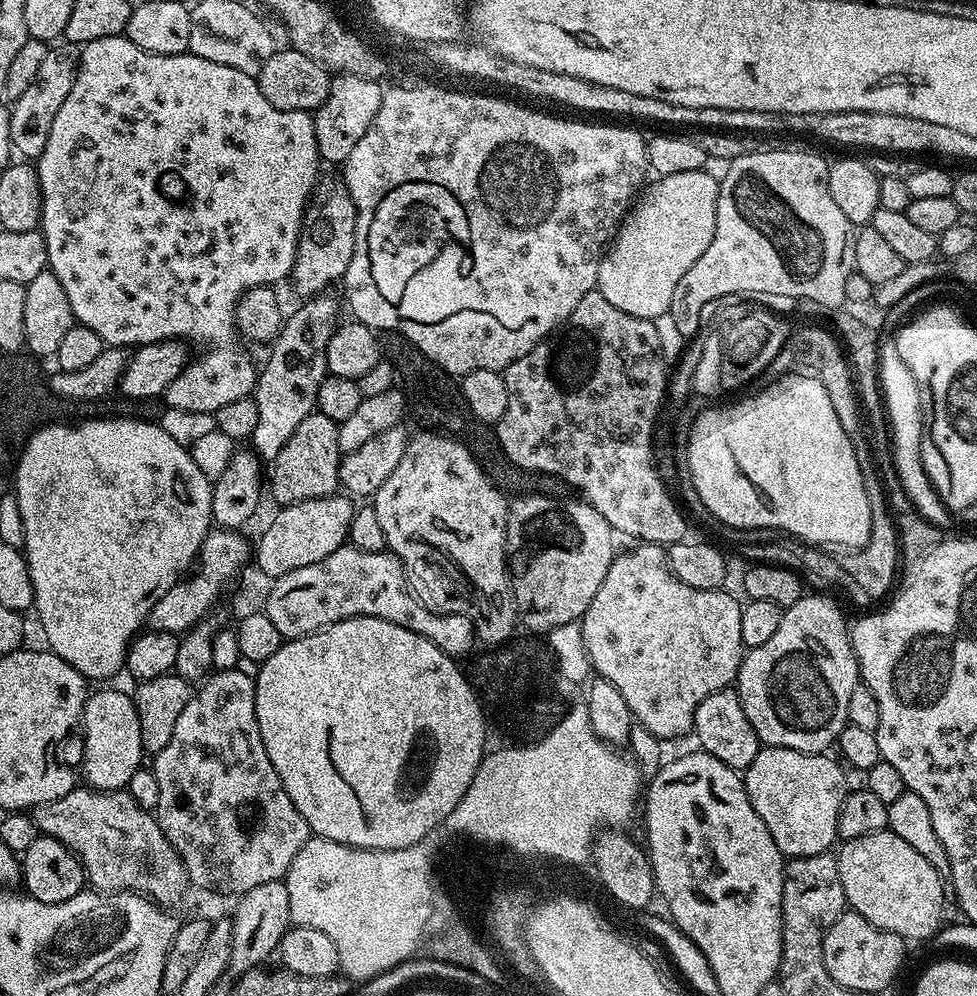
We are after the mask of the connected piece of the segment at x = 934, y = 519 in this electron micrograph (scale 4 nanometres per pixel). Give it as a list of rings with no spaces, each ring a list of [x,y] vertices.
[[[888,338],[879,345],[877,355],[878,384],[883,396],[888,422],[890,424],[890,443],[892,446],[892,461],[896,467],[898,478],[902,482],[902,490],[906,490],[906,498],[930,522],[935,528],[947,530],[954,519],[953,513],[942,502],[942,498],[936,493],[936,488],[930,482],[926,474],[926,466],[922,462],[921,442],[923,440],[924,425],[924,402],[920,395],[920,388],[917,386],[913,372],[902,361],[898,353],[897,344],[893,339]]]

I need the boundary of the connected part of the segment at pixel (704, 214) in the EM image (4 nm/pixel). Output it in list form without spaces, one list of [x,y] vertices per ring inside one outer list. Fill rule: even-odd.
[[[686,170],[682,174],[659,177],[655,182],[657,184],[653,188],[645,187],[637,195],[631,209],[625,212],[623,220],[620,221],[620,227],[617,228],[615,236],[610,241],[610,247],[600,259],[596,279],[596,288],[602,294],[602,298],[606,298],[606,302],[618,306],[618,310],[626,310],[626,314],[634,314],[634,318],[646,318],[647,320],[655,320],[656,316],[671,309],[672,295],[678,282],[682,282],[682,274],[686,274],[686,270],[690,270],[690,266],[694,266],[694,262],[698,262],[698,258],[706,254],[706,246],[710,246],[710,238],[714,238],[714,226],[718,214],[718,190],[720,189],[717,177],[715,175],[712,177],[708,170]]]

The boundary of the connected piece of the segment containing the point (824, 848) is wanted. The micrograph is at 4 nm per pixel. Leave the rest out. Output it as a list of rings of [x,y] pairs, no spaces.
[[[767,746],[761,747],[760,753],[754,758],[754,762],[750,762],[748,768],[743,769],[742,779],[744,782],[744,789],[750,798],[750,802],[754,806],[754,810],[758,814],[758,818],[762,818],[762,822],[766,822],[766,830],[770,830],[770,838],[774,838],[774,842],[778,846],[778,850],[785,858],[795,858],[797,856],[813,856],[814,854],[822,854],[829,851],[837,843],[838,837],[836,831],[838,830],[838,814],[842,810],[842,802],[846,795],[846,787],[844,788],[844,772],[845,769],[839,763],[835,764],[831,760],[831,755],[817,754],[814,752],[799,752],[793,748],[770,748]]]

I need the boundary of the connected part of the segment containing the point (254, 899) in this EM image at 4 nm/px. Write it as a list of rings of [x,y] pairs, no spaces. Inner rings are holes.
[[[284,880],[264,882],[254,886],[249,892],[241,895],[235,902],[236,913],[230,916],[232,922],[232,949],[227,975],[232,978],[245,976],[254,968],[259,968],[264,960],[273,959],[280,947],[280,940],[289,931],[292,915],[290,914],[290,894],[286,890]]]

